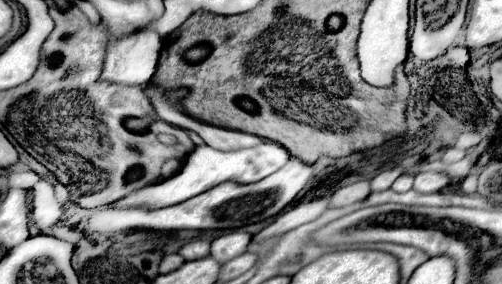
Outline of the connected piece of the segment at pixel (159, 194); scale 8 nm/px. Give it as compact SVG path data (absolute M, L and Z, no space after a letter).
M264 142L256 148L244 148L244 150L232 150L232 152L220 152L214 150L210 146L198 146L186 160L182 170L178 170L174 176L150 184L138 192L132 192L130 196L114 202L114 206L146 206L146 208L164 208L164 206L172 206L178 202L184 202L196 194L202 194L222 182L238 182L238 184L252 184L258 182L266 176L270 176L272 172L276 172L280 166L284 166L288 162L290 154L276 142Z

